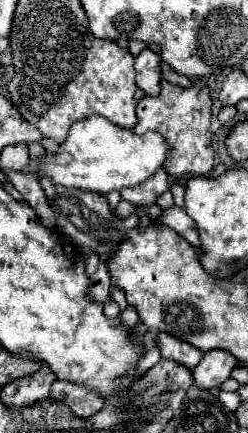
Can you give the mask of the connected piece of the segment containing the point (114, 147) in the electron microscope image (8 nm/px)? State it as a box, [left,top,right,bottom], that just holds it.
[25,115,169,195]

